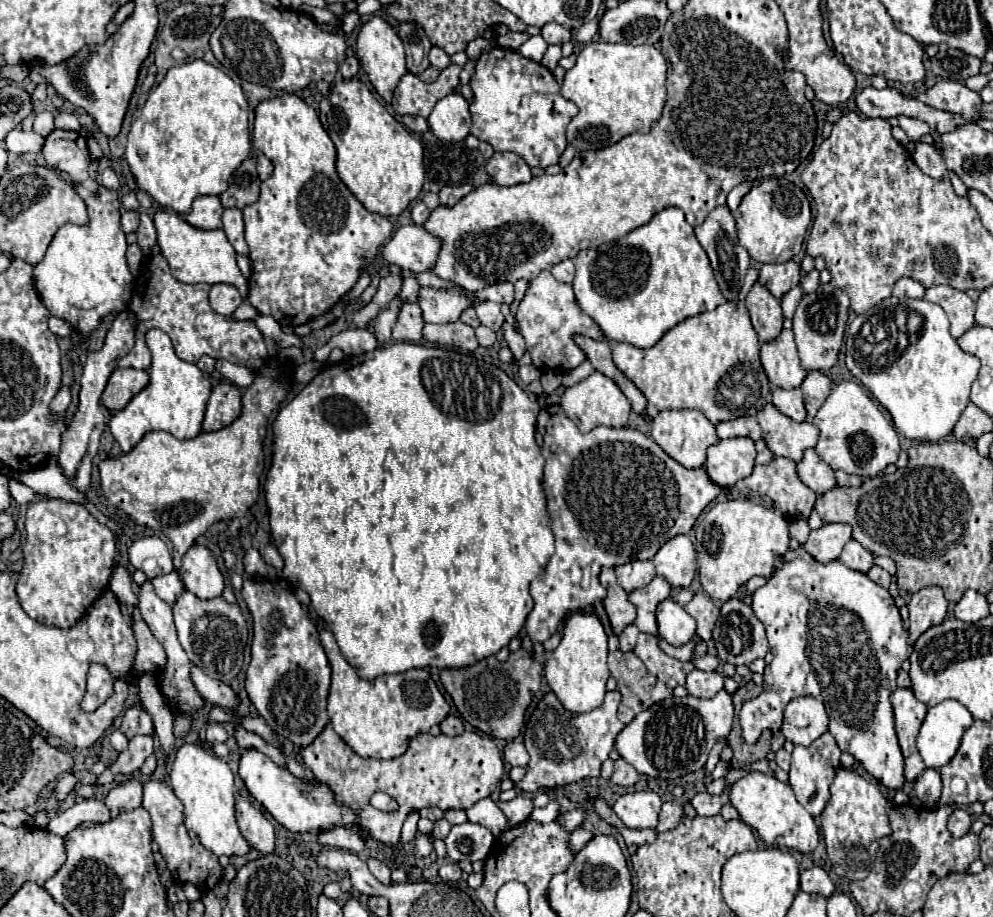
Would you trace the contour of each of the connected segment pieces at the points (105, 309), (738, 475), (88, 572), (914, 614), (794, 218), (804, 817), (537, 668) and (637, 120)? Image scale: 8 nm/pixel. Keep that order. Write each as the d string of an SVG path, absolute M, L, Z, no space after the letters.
M54 129L46 137L42 155L48 167L70 175L76 191L88 207L90 223L86 227L66 223L58 229L44 259L34 267L34 285L50 315L64 319L80 337L88 339L106 315L124 311L132 299L134 277L126 263L128 243L120 229L120 201L116 191L110 191L90 179L90 153L86 139L80 133Z
M748 437L722 439L718 445L712 445L708 449L704 469L708 471L712 483L722 487L724 491L730 491L740 479L752 473L754 459L756 449L752 439Z
M40 499L26 511L24 567L16 593L22 609L38 623L68 629L108 587L116 545L108 527L100 525L82 505L62 499Z
M924 587L912 595L910 609L910 627L908 627L908 643L914 645L916 639L934 625L940 625L946 617L946 599L940 587Z
M770 177L760 185L754 185L744 195L734 217L738 243L758 263L786 263L794 259L800 253L808 225L812 223L812 211L806 193L782 177Z
M750 771L746 777L738 779L730 789L730 803L740 813L740 819L758 831L760 839L770 847L784 847L800 851L804 855L812 853L818 845L818 827L812 815L796 801L792 787L788 783L780 783L772 775L764 775L758 771Z
M518 649L510 653L506 663L500 663L496 657L486 657L464 669L444 669L440 681L466 723L490 737L512 741L524 727L524 713L534 697L532 689L540 689L542 673L544 665L532 653Z
M594 41L580 51L576 65L570 71L566 71L560 93L564 99L576 103L578 107L578 115L566 127L568 143L574 145L576 151L600 151L618 143L626 135L648 133L652 123L656 123L662 117L662 109L666 103L666 59L654 45Z

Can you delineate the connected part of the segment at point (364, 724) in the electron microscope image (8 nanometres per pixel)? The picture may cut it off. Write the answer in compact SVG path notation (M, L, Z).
M322 631L320 641L332 665L332 685L328 695L330 725L356 755L366 759L400 757L414 737L430 733L432 725L440 725L448 715L450 707L426 669L410 669L406 673L382 675L374 681L366 681L360 679L342 657L330 631Z

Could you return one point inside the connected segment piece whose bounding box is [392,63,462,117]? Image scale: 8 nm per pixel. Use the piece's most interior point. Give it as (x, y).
(412, 97)

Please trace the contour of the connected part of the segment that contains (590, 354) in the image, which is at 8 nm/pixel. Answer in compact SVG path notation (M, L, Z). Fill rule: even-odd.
M574 335L576 345L586 353L586 359L592 363L592 367L600 373L604 373L606 377L610 377L620 389L622 393L628 397L628 401L632 403L632 411L634 413L644 413L646 407L646 397L642 395L642 391L638 391L638 387L614 365L612 355L610 355L610 343L606 339L596 341L596 339L588 339L584 335Z

